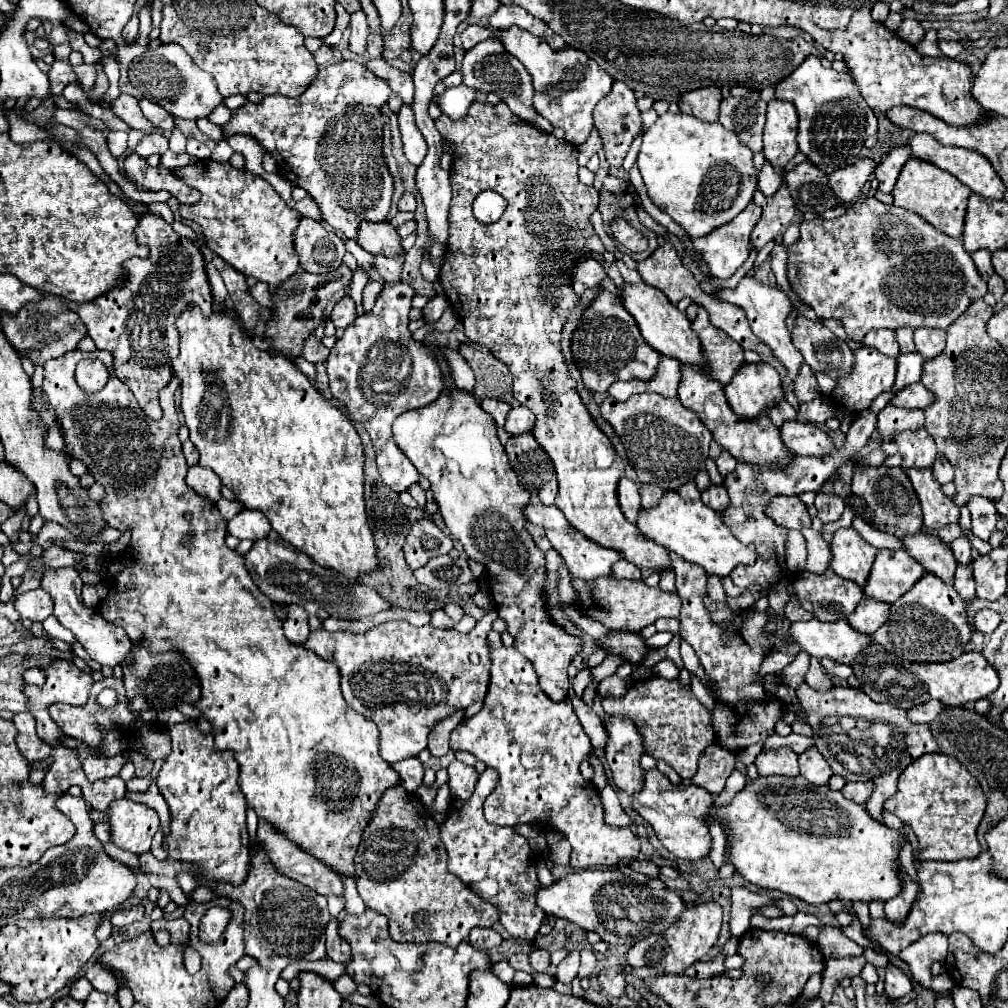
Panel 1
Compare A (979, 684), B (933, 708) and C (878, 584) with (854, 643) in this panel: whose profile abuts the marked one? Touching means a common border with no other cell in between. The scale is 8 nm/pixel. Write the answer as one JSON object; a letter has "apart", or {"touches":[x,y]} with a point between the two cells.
{"A":{"touches":[862,653]},"B":"apart","C":"apart"}

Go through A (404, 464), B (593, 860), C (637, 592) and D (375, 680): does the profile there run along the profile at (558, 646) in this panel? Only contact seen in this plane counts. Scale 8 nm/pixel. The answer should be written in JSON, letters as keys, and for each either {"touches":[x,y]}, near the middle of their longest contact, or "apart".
{"A":{"touches":[396,441]},"B":{"touches":[537,676]},"C":"apart","D":{"touches":[496,610]}}

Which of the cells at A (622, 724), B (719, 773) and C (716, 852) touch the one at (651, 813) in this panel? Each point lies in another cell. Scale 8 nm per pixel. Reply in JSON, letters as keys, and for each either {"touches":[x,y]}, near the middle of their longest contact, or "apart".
{"A":{"touches":[641,786]},"B":{"touches":[703,787]},"C":{"touches":[711,838]}}

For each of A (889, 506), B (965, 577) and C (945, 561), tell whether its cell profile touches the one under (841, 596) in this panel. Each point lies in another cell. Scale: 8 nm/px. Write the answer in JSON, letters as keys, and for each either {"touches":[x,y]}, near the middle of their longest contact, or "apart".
{"A":"apart","B":"apart","C":"apart"}

